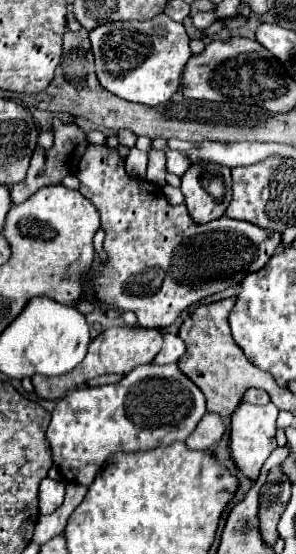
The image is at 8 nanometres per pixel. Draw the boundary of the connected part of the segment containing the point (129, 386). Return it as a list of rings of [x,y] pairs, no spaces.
[[[143,364],[129,374],[123,376],[117,384],[95,386],[95,388],[79,388],[63,396],[55,410],[47,430],[47,440],[51,444],[53,462],[59,468],[61,476],[67,482],[91,486],[95,474],[105,464],[109,454],[113,452],[137,452],[149,450],[161,444],[171,444],[175,440],[187,440],[195,430],[199,420],[205,414],[205,396],[203,392],[179,370],[177,364]]]

